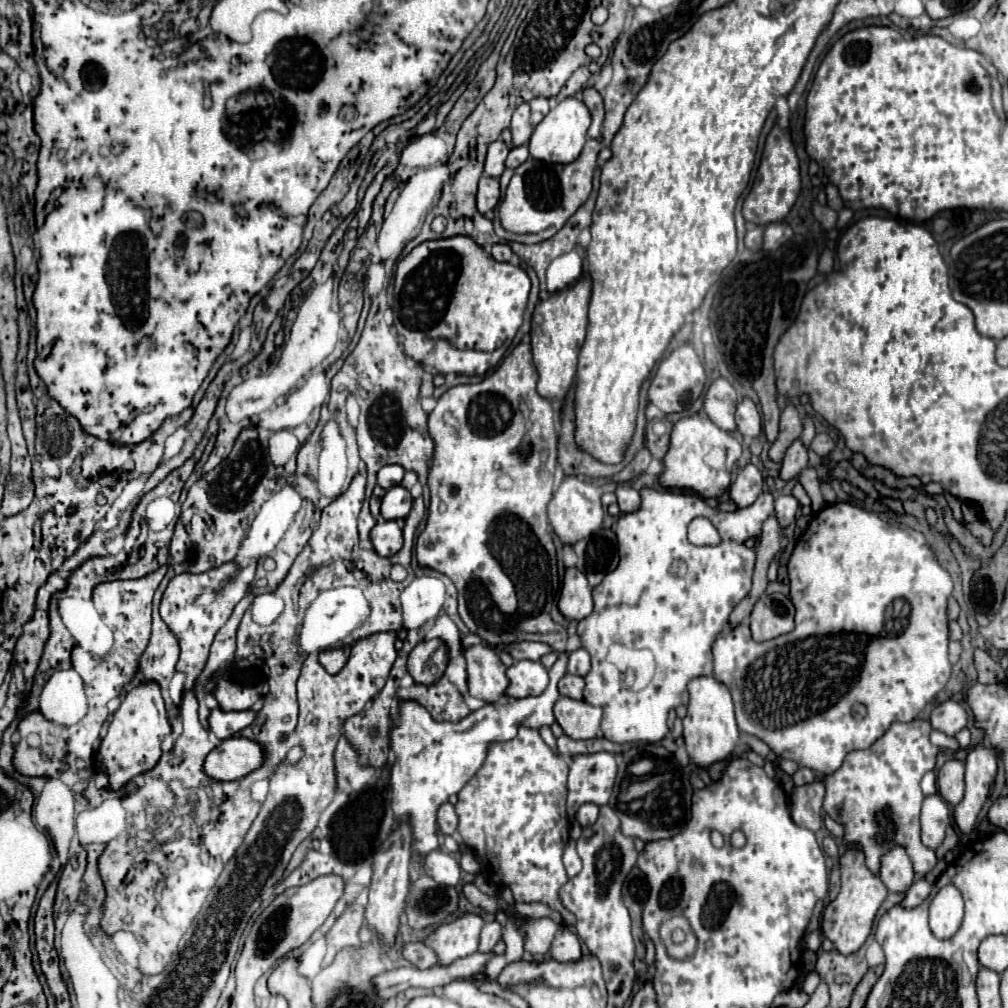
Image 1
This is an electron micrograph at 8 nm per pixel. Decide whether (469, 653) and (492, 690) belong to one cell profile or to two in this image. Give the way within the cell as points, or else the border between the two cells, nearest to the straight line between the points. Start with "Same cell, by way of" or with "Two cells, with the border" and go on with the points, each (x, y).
Same cell, by way of (486, 663)

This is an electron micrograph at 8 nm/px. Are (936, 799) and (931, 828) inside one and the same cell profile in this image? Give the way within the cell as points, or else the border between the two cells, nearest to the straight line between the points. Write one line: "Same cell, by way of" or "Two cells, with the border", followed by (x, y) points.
Same cell, by way of (930, 814)

